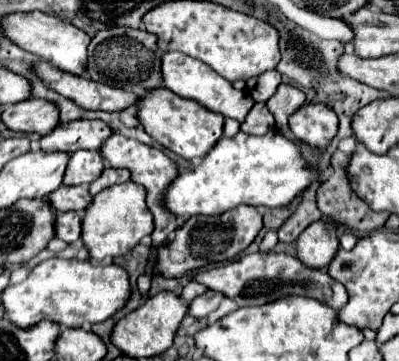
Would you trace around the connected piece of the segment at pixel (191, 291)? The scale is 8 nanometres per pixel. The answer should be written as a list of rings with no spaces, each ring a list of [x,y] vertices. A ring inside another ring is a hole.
[[[190,281],[184,286],[180,299],[188,299],[188,301],[191,301],[196,296],[205,293],[207,290],[208,288],[206,286],[194,281]]]

